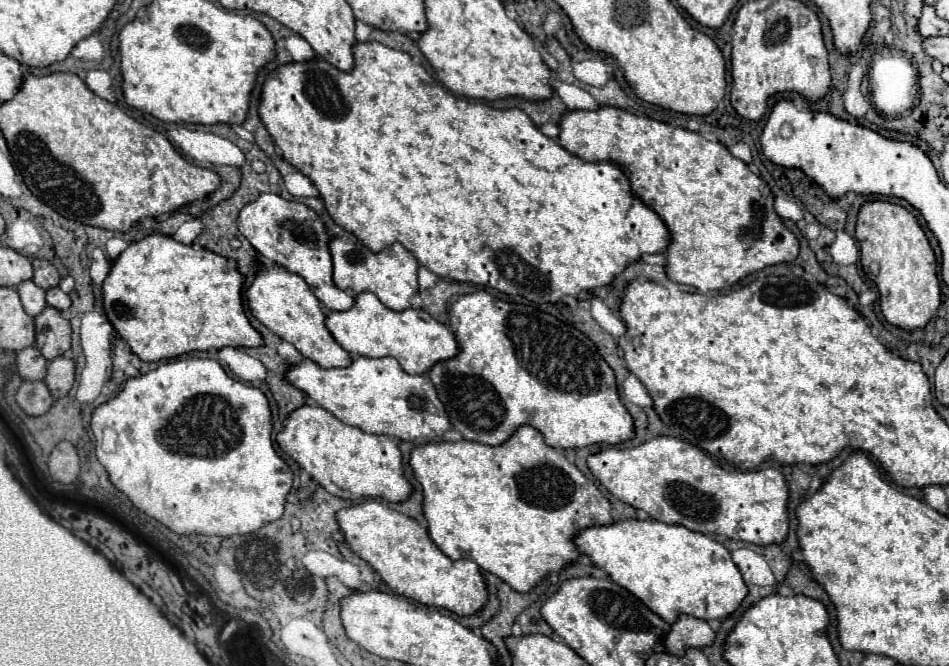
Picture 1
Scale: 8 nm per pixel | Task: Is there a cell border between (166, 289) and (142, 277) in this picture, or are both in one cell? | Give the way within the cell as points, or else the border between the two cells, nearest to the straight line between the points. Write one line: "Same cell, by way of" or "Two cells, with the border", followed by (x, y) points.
Same cell, by way of (154, 285)

